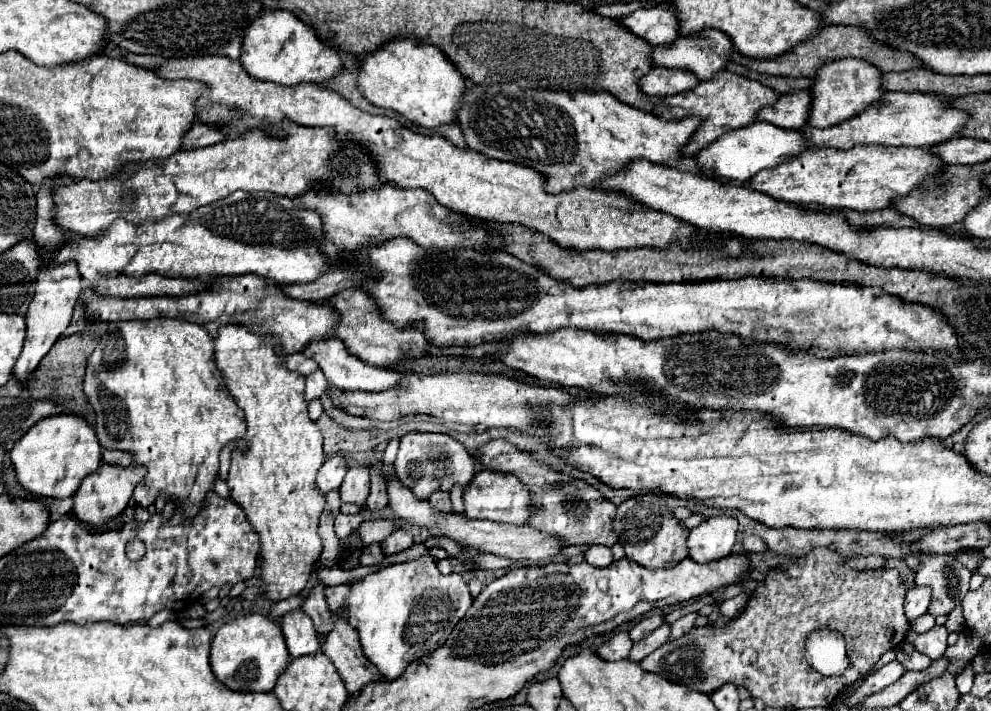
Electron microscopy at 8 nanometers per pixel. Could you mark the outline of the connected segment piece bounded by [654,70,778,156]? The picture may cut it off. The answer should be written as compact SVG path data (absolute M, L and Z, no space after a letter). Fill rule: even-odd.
M720 70L714 78L700 82L692 90L664 96L662 102L658 104L658 110L654 110L654 112L664 118L686 118L686 116L700 118L698 130L694 132L690 142L682 148L682 156L696 156L704 146L708 146L710 142L714 142L728 130L736 130L736 128L752 124L756 120L758 110L764 106L772 106L776 100L778 100L778 94L772 88L762 86L760 82L748 80L744 76L738 76L734 72Z

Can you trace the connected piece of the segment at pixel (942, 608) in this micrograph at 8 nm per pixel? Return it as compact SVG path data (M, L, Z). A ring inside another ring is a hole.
M920 554L920 566L914 572L918 586L932 588L932 602L928 614L950 614L960 606L968 592L972 572L962 566L954 554Z

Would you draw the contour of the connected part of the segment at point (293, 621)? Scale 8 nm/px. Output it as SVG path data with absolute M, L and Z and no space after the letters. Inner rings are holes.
M292 610L284 614L280 626L282 626L286 646L292 658L300 658L300 656L318 652L318 638L316 638L312 620L302 610Z

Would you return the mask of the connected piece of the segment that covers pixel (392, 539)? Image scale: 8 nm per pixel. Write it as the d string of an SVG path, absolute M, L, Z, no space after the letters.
M400 528L400 530L396 530L394 534L390 534L382 542L382 552L384 554L398 554L398 552L404 552L404 550L408 550L412 546L414 546L414 536L408 530Z

